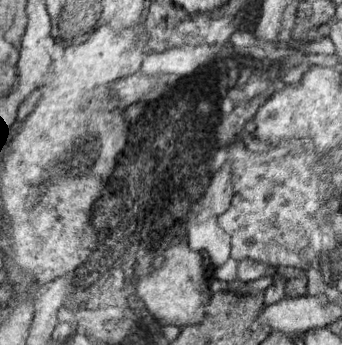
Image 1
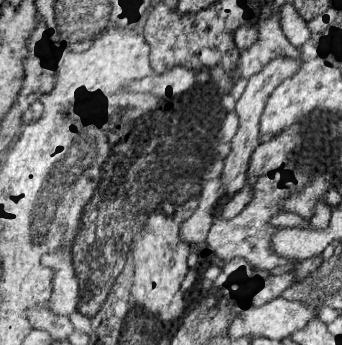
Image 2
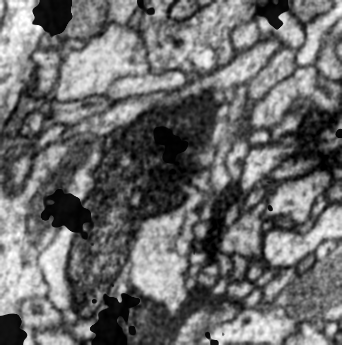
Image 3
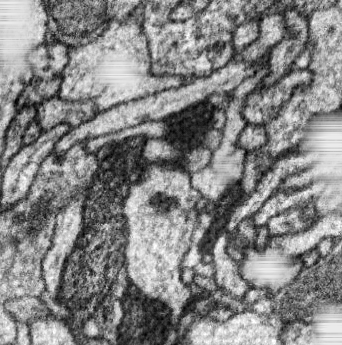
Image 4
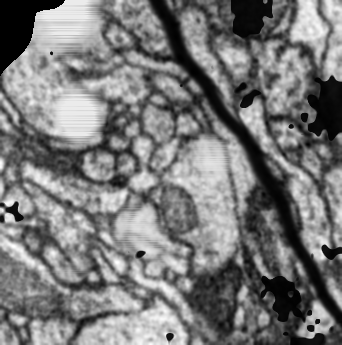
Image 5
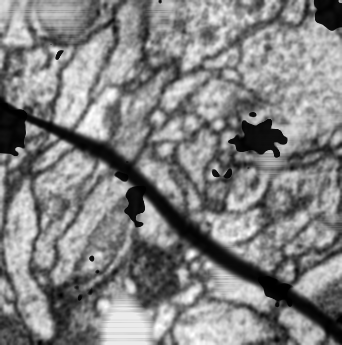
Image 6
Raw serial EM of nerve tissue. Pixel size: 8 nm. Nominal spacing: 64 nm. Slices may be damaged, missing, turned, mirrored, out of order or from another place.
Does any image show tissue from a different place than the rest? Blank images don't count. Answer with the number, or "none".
none

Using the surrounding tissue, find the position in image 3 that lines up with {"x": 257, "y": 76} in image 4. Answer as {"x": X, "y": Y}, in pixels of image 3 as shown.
{"x": 257, "y": 76}

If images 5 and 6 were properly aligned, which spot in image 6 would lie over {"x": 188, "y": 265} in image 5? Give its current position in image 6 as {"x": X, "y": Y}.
{"x": 183, "y": 253}

